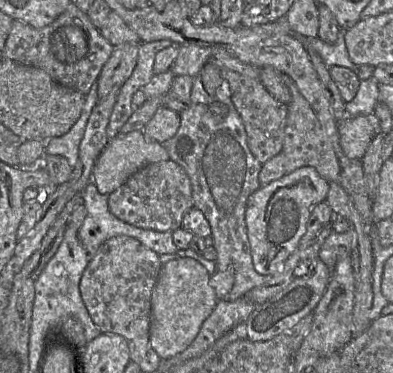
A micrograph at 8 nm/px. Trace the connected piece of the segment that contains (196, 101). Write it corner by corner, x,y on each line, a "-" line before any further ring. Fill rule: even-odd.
198,74
193,78
190,100
190,107
180,112
180,126
176,134
162,145
168,152
170,160
180,165
188,175
192,187
193,206
199,209
209,222
210,236
213,238
213,246
217,252
215,260
217,271
232,270
234,273
233,288
227,298
223,300
235,301
244,297
251,289
262,285
267,278
267,276
257,273
253,266
245,222
248,198
260,187
258,176
262,164
248,147
246,130
241,116
231,101
231,92
227,81
223,80
215,93
209,94
204,88
201,75

